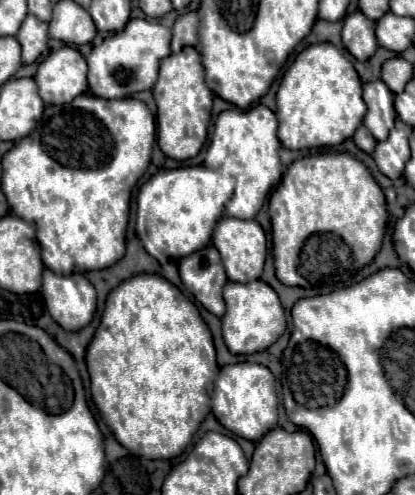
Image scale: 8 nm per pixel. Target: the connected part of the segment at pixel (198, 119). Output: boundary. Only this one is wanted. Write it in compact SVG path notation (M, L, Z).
M185 48L179 54L171 54L161 60L153 98L157 102L157 142L163 154L173 160L197 156L207 138L213 92L205 86L201 56L195 48Z

